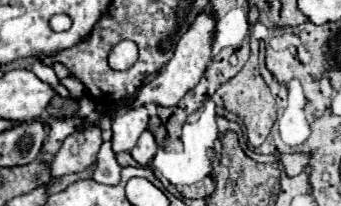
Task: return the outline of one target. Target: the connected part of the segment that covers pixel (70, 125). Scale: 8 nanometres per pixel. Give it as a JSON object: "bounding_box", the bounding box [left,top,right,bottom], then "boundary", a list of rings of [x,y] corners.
{"bounding_box":[42,117,82,153],"boundary":[[[42,117],[46,131],[48,131],[48,139],[42,145],[42,151],[48,153],[56,153],[62,145],[62,141],[78,127],[82,127],[82,119],[78,117],[68,117],[68,119],[56,119],[56,117]]]}

